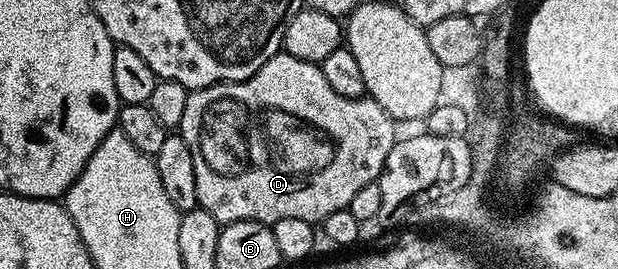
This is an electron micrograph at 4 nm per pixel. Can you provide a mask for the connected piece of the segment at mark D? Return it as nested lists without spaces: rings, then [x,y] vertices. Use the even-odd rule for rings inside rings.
[[[283,50],[271,57],[251,78],[246,80],[230,80],[227,84],[213,84],[210,88],[199,88],[190,91],[187,98],[187,106],[183,109],[183,122],[179,129],[179,135],[187,142],[191,149],[191,158],[195,165],[195,194],[200,208],[207,210],[211,218],[215,218],[218,224],[224,226],[231,222],[250,220],[260,224],[272,225],[279,222],[279,218],[303,218],[303,222],[317,226],[327,218],[327,214],[335,214],[335,210],[348,208],[351,198],[363,190],[363,186],[374,183],[381,175],[383,166],[387,162],[387,154],[391,154],[394,144],[399,139],[399,133],[395,129],[395,121],[388,116],[368,95],[359,98],[347,98],[343,94],[335,94],[327,78],[323,78],[323,70],[320,66],[311,62],[303,62]]]

